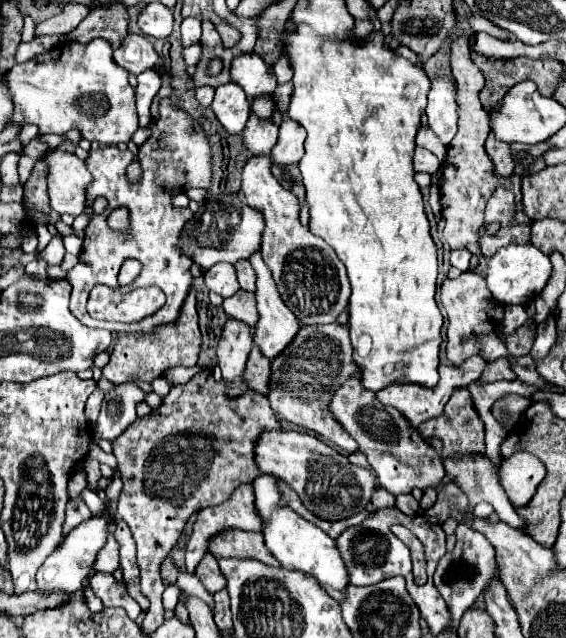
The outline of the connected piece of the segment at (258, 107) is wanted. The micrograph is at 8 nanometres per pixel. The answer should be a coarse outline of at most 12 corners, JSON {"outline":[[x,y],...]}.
{"outline":[[255,98],[251,112],[269,120],[275,112],[273,98]]}

